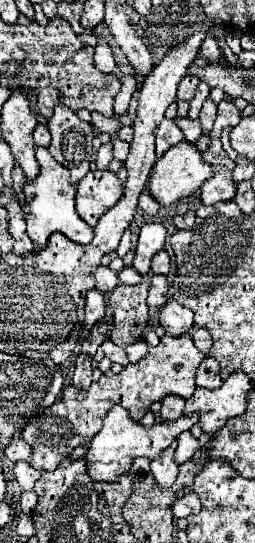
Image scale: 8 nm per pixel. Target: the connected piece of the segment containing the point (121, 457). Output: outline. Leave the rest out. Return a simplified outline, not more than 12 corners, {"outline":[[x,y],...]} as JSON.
{"outline":[[113,406],[85,454],[89,476],[113,482],[135,458],[157,458],[197,412],[145,428]]}

